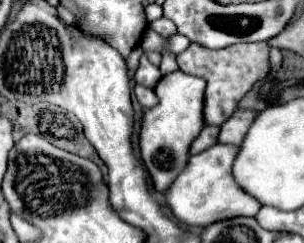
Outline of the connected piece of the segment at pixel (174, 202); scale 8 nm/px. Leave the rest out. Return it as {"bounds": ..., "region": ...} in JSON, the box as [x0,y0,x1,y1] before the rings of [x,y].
{"bounds":[165,145,261,227],"region":[[[213,145],[189,157],[187,169],[183,169],[183,173],[179,173],[179,177],[171,183],[171,189],[165,191],[165,203],[181,223],[189,227],[207,227],[215,221],[225,221],[231,217],[255,217],[261,205],[231,177],[231,163],[235,155],[235,145]]]}

